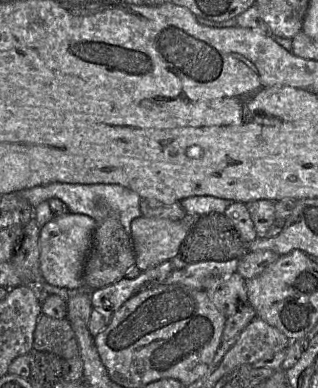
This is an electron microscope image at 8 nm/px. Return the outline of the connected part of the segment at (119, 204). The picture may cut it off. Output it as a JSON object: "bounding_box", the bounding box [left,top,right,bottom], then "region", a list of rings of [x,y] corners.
{"bounding_box":[19,183,142,236],"region":[[[50,183],[29,189],[24,189],[19,195],[24,198],[33,208],[41,202],[47,202],[51,198],[58,198],[66,204],[70,213],[85,214],[97,222],[106,219],[110,214],[117,214],[125,232],[131,236],[131,222],[142,216],[140,210],[141,197],[131,189],[119,184],[71,184]]]}

